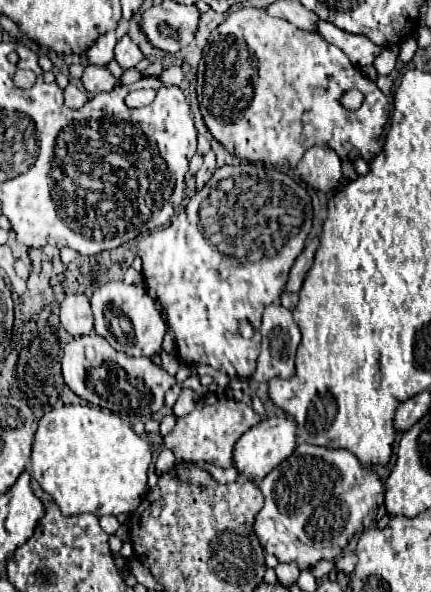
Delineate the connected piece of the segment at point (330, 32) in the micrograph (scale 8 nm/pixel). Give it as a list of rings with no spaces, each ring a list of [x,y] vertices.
[[[319,22],[319,30],[317,30],[327,42],[335,44],[337,48],[341,48],[347,58],[351,58],[351,64],[357,68],[363,68],[367,64],[373,64],[373,60],[379,56],[379,52],[383,48],[375,46],[367,36],[357,36],[357,34],[349,34],[345,30],[339,30],[337,26],[333,26],[331,22]]]

